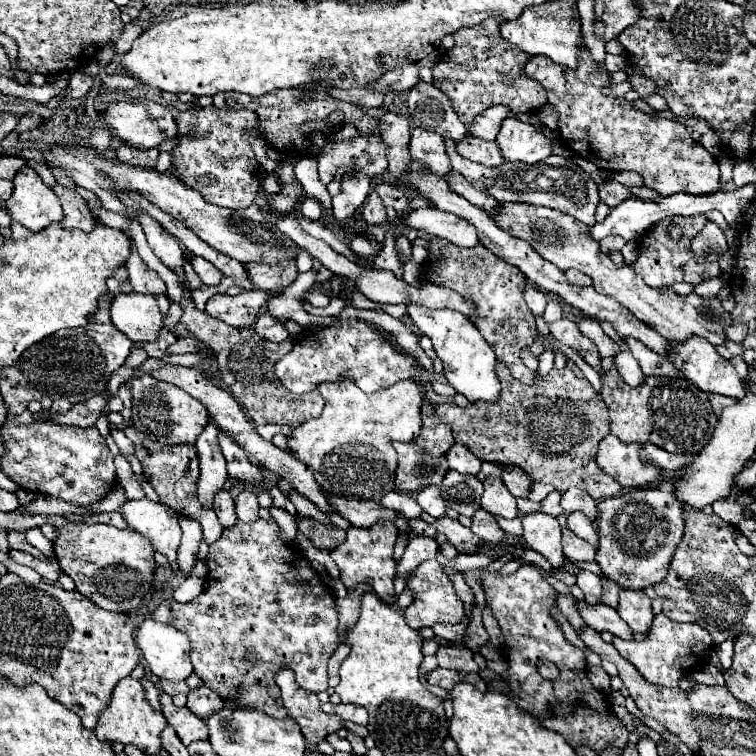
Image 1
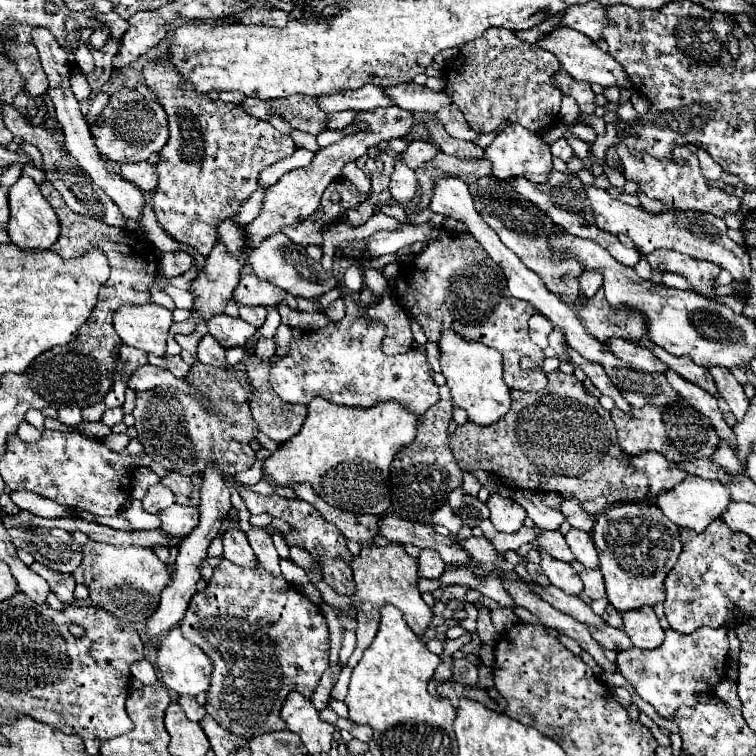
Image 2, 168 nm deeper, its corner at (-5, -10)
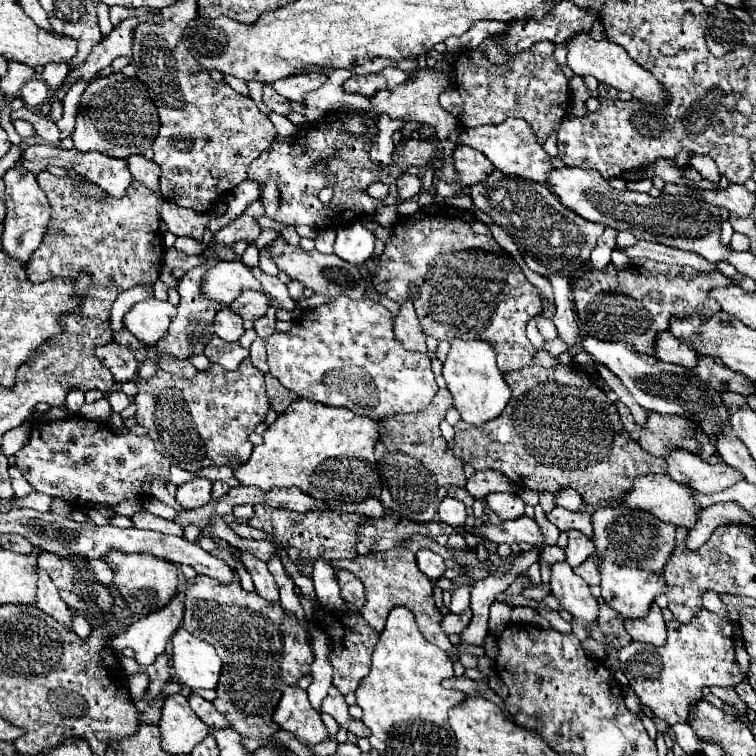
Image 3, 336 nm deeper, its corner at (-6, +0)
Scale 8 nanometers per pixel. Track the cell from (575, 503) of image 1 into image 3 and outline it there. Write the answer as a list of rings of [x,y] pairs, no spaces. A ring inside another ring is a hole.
[[[562,489],[556,493],[556,505],[570,511],[582,511],[582,497],[572,489]]]

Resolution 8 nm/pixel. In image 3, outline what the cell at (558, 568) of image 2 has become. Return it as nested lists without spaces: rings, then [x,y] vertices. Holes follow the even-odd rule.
[[[554,563],[550,589],[552,595],[556,595],[556,599],[562,603],[562,607],[576,619],[572,625],[572,633],[580,641],[586,641],[586,623],[596,621],[598,617],[598,603],[596,597],[590,593],[588,583],[582,581],[582,577],[578,577],[568,563]]]

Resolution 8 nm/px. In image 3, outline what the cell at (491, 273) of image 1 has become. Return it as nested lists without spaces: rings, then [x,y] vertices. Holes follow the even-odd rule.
[[[432,203],[428,207],[420,207],[414,215],[400,217],[392,231],[392,241],[386,243],[380,263],[372,275],[378,293],[390,297],[396,303],[412,299],[424,333],[438,341],[450,341],[454,337],[488,341],[498,353],[498,369],[502,373],[532,365],[536,347],[526,337],[526,325],[532,317],[542,313],[542,297],[538,289],[524,277],[512,255],[508,255],[494,241],[488,225],[478,221],[470,211],[448,207],[446,203]],[[414,283],[420,287],[418,295],[410,293],[410,285]]]

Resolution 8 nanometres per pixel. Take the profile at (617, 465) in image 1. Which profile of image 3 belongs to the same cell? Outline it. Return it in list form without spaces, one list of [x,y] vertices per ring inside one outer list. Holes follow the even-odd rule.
[[[672,449],[670,455],[666,457],[666,463],[668,463],[668,475],[674,481],[686,483],[692,489],[706,495],[724,491],[730,485],[744,479],[742,473],[738,473],[736,469],[728,465],[710,465],[704,459],[684,449]]]

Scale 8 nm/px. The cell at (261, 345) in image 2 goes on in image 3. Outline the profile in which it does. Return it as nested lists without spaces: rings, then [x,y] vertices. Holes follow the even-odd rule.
[[[256,339],[250,347],[250,359],[252,363],[262,371],[262,373],[268,373],[268,365],[266,365],[266,349],[264,349],[264,339]]]

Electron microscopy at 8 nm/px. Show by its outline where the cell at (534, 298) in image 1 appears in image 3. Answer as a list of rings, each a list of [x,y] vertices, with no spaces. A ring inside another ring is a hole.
[[[538,315],[538,317],[536,317],[536,327],[538,327],[538,331],[542,333],[542,337],[544,337],[546,341],[556,337],[556,325],[552,323],[552,319],[548,319],[548,317],[544,317],[544,315]]]

